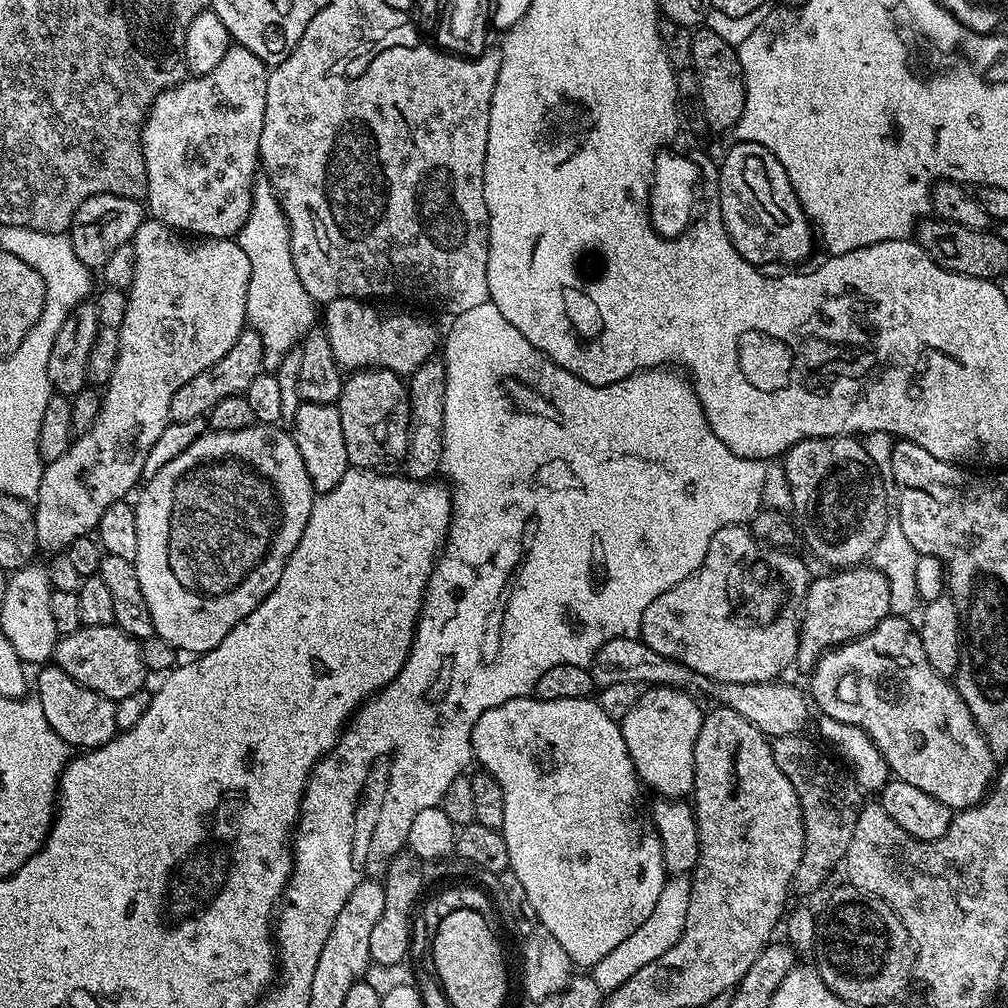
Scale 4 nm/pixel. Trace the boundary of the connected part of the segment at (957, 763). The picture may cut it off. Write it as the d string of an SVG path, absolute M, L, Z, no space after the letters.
M900 614L887 616L882 622L878 622L878 626L870 634L866 634L862 638L852 640L849 644L842 644L839 648L825 652L824 655L816 661L811 672L812 692L810 691L810 696L814 701L815 707L817 704L817 706L821 708L821 713L823 713L824 716L834 718L843 724L858 726L864 731L874 744L878 746L881 754L884 755L888 769L895 779L910 782L910 786L918 786L918 790L926 790L926 794L938 798L938 802L942 802L945 806L953 810L971 808L972 805L979 804L980 801L988 795L998 771L998 761L996 757L992 755L986 738L981 734L980 728L974 722L974 718L970 714L966 702L960 697L959 692L956 691L955 687L953 687L945 677L936 673L934 666L930 666L930 662L926 658L926 650L922 650L920 633L914 627L913 621L911 624L908 618Z

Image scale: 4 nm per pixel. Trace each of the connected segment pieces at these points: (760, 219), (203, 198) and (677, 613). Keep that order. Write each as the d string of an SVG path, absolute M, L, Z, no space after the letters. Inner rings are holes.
M736 142L732 149L724 156L724 161L719 161L720 170L720 205L722 206L722 222L726 226L726 234L730 242L734 242L734 250L742 254L751 264L768 266L764 264L788 264L784 266L800 266L804 259L812 252L812 240L814 244L814 225L804 213L804 207L796 196L794 186L790 186L790 178L766 150L766 146L751 142Z
M230 46L226 50L226 58L222 58L210 74L185 78L154 98L144 125L140 127L140 145L148 175L146 208L151 219L196 238L213 236L226 240L239 237L252 209L252 185L258 180L260 135L266 118L269 71L269 65L250 54L250 50Z
M731 524L722 530L718 530L718 534L714 534L708 539L706 558L698 571L693 576L688 576L682 582L678 582L678 586L666 590L666 594L658 594L658 598L654 598L654 602L650 602L650 606L646 606L646 614L642 614L639 639L643 640L646 646L650 646L650 650L654 650L671 660L682 662L686 666L690 666L690 670L698 670L698 674L722 684L767 684L783 677L780 675L792 663L795 665L800 655L802 605L804 603L804 594L808 591L810 583L807 566L794 553L795 551L792 550L765 547L742 524Z

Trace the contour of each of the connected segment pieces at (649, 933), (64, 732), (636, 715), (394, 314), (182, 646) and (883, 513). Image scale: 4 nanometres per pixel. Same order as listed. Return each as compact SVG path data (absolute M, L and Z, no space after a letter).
M688 876L665 879L662 894L658 894L658 903L655 904L650 918L646 918L646 922L638 926L638 930L634 930L630 938L626 938L626 942L614 946L614 950L610 950L610 954L606 954L602 962L592 965L590 975L594 978L594 982L598 982L601 993L607 994L622 986L622 982L629 980L636 971L641 970L642 966L646 966L652 959L661 957L682 938L690 892L691 879Z
M55 662L41 667L37 672L40 673L36 676L36 682L34 678L34 696L40 701L42 714L46 714L46 722L50 730L54 730L54 734L58 734L76 750L100 748L116 737L116 701L89 688L83 688L77 680L69 678Z
M643 698L619 721L626 750L645 789L653 788L664 798L684 798L694 786L694 742L704 716L692 700Z
M351 296L331 300L323 309L322 324L330 338L330 350L334 350L334 358L341 369L385 368L411 374L422 362L437 355L442 344L441 329L439 332L424 316L399 312L396 308L379 308L376 304L379 303Z
M259 422L253 424L251 428L233 432L205 431L203 436L190 442L190 446L182 450L182 454L178 454L176 458L170 458L170 462L166 462L166 466L162 466L162 470L158 470L154 478L147 480L139 489L140 497L134 500L138 522L138 554L134 563L138 582L142 586L142 594L146 594L146 606L150 606L150 618L154 618L155 635L170 642L173 648L181 653L203 654L207 652L217 637L225 636L234 625L242 622L242 618L250 615L268 597L270 590L278 586L278 578L282 578L282 570L290 554L294 554L302 538L302 530L306 530L306 522L310 518L314 499L310 474L306 474L306 466L302 462L302 454L298 454L295 439L289 433L287 436L286 433L279 431L284 430Z
M819 436L798 441L782 457L802 540L808 543L809 550L818 559L840 570L863 565L871 557L890 519L890 500L888 504L884 480L872 469L872 456L858 441L856 436Z

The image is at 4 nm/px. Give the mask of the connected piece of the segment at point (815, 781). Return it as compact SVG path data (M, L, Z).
M804 734L777 736L771 741L771 746L774 762L778 762L778 770L790 778L790 786L794 786L798 802L802 806L804 849L802 862L798 862L798 870L792 875L791 891L795 895L797 892L800 898L808 898L804 896L818 891L827 882L828 875L835 868L837 871L841 867L850 846L850 838L854 838L854 826L862 807L862 789L843 767L840 769Z

